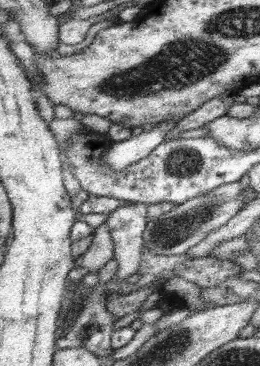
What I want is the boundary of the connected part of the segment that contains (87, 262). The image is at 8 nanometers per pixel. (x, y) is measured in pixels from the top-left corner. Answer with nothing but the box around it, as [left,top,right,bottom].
[76,222,115,273]

